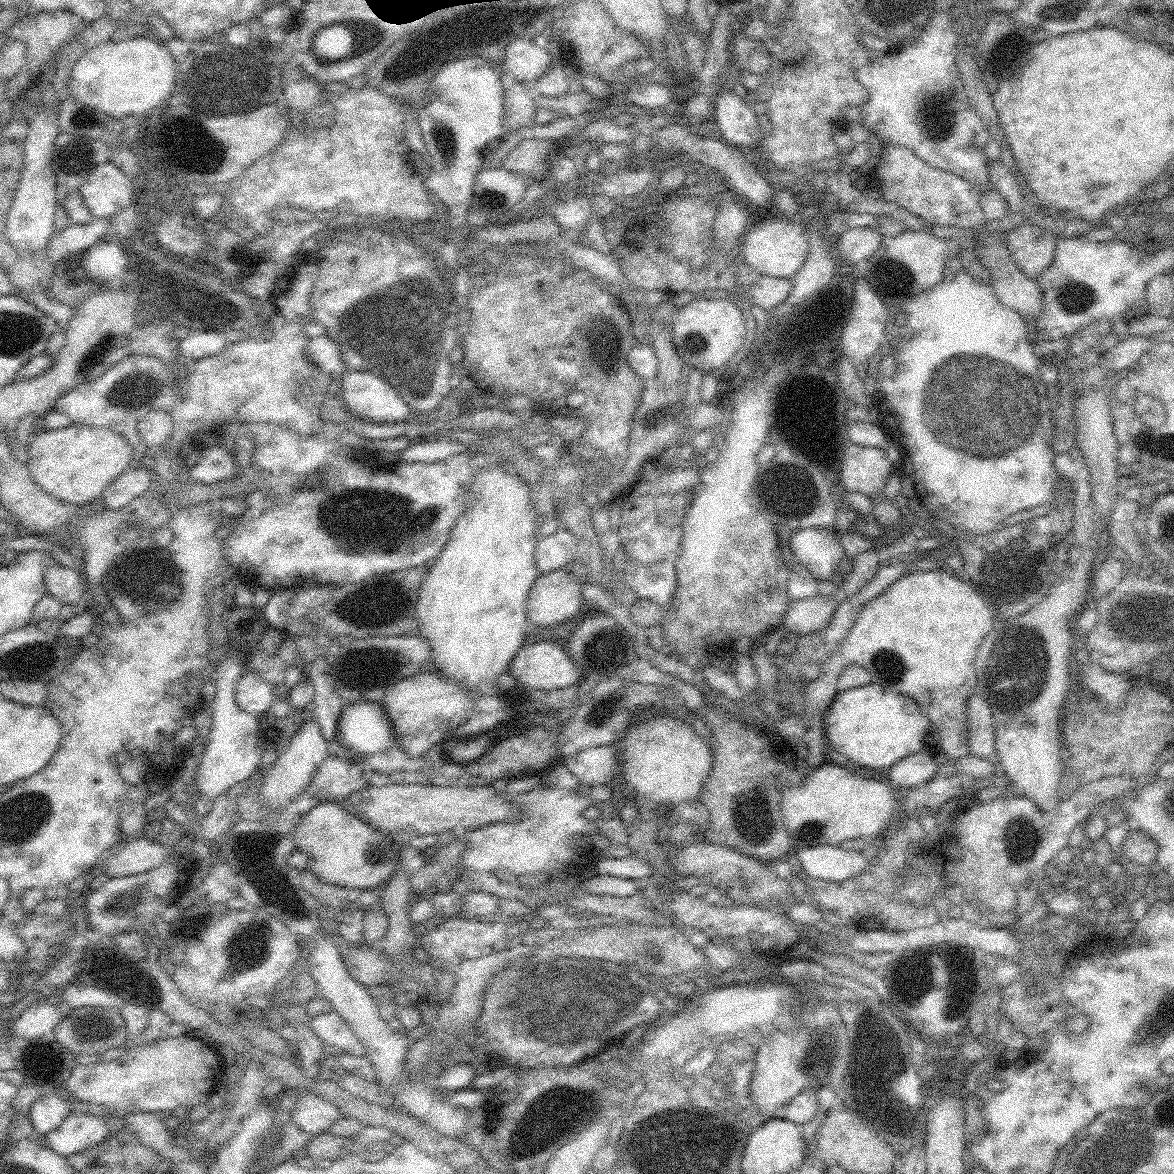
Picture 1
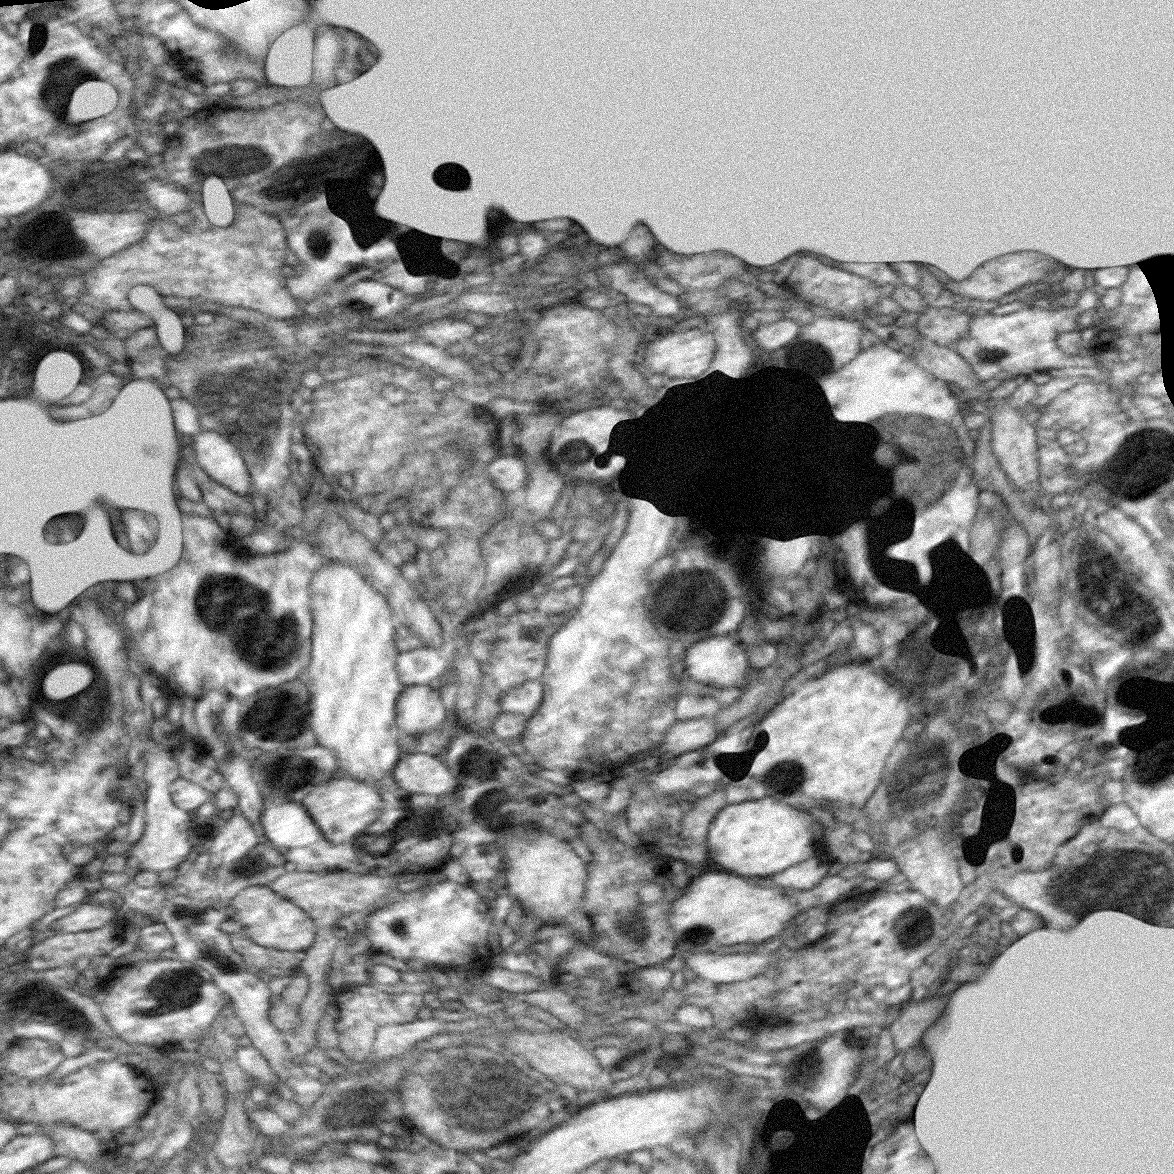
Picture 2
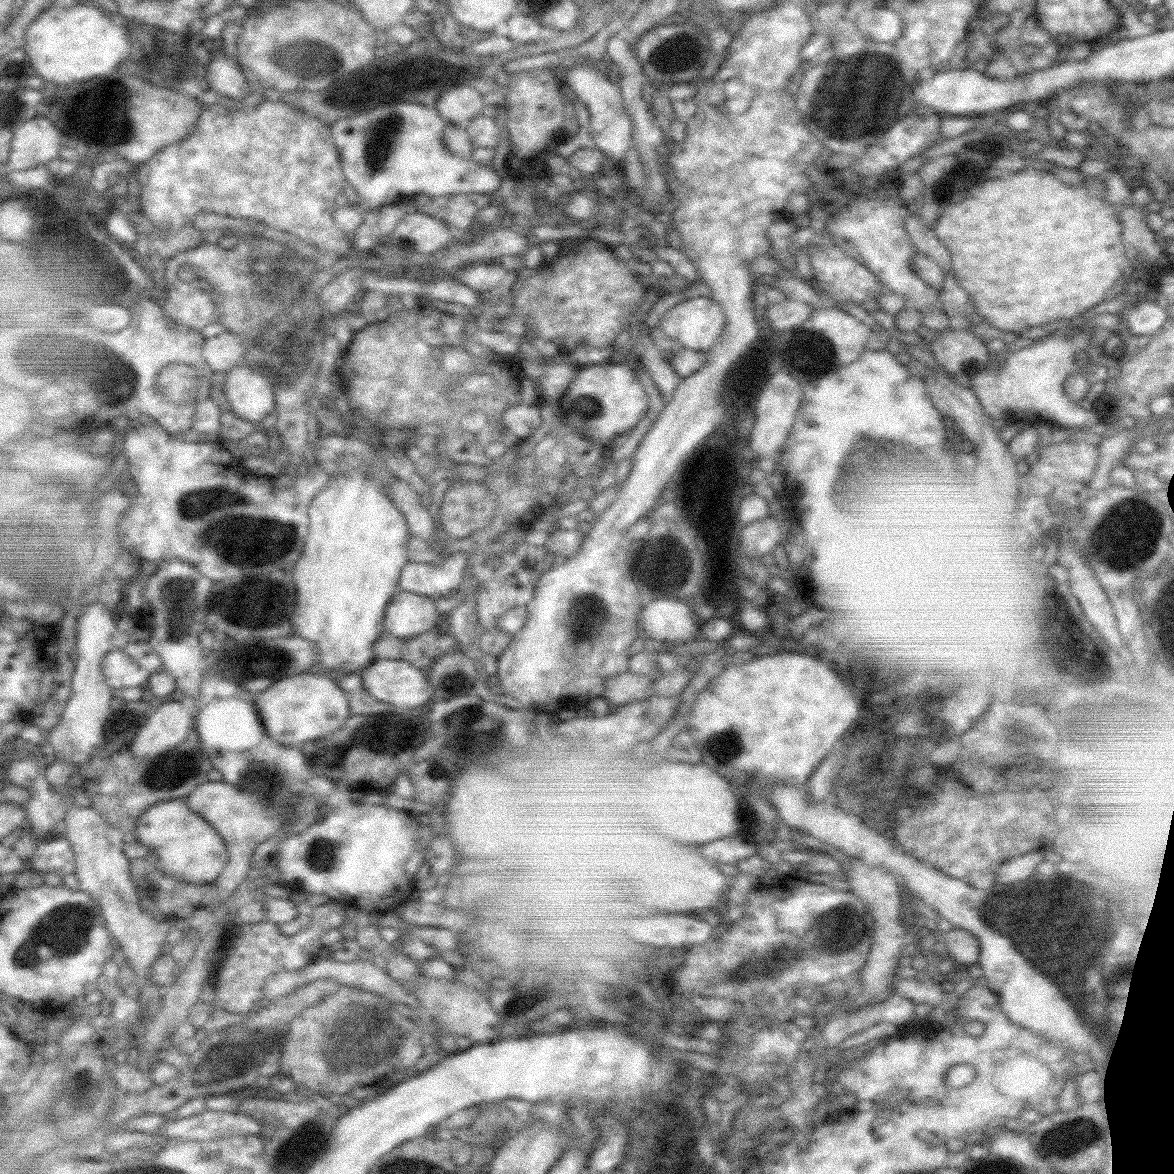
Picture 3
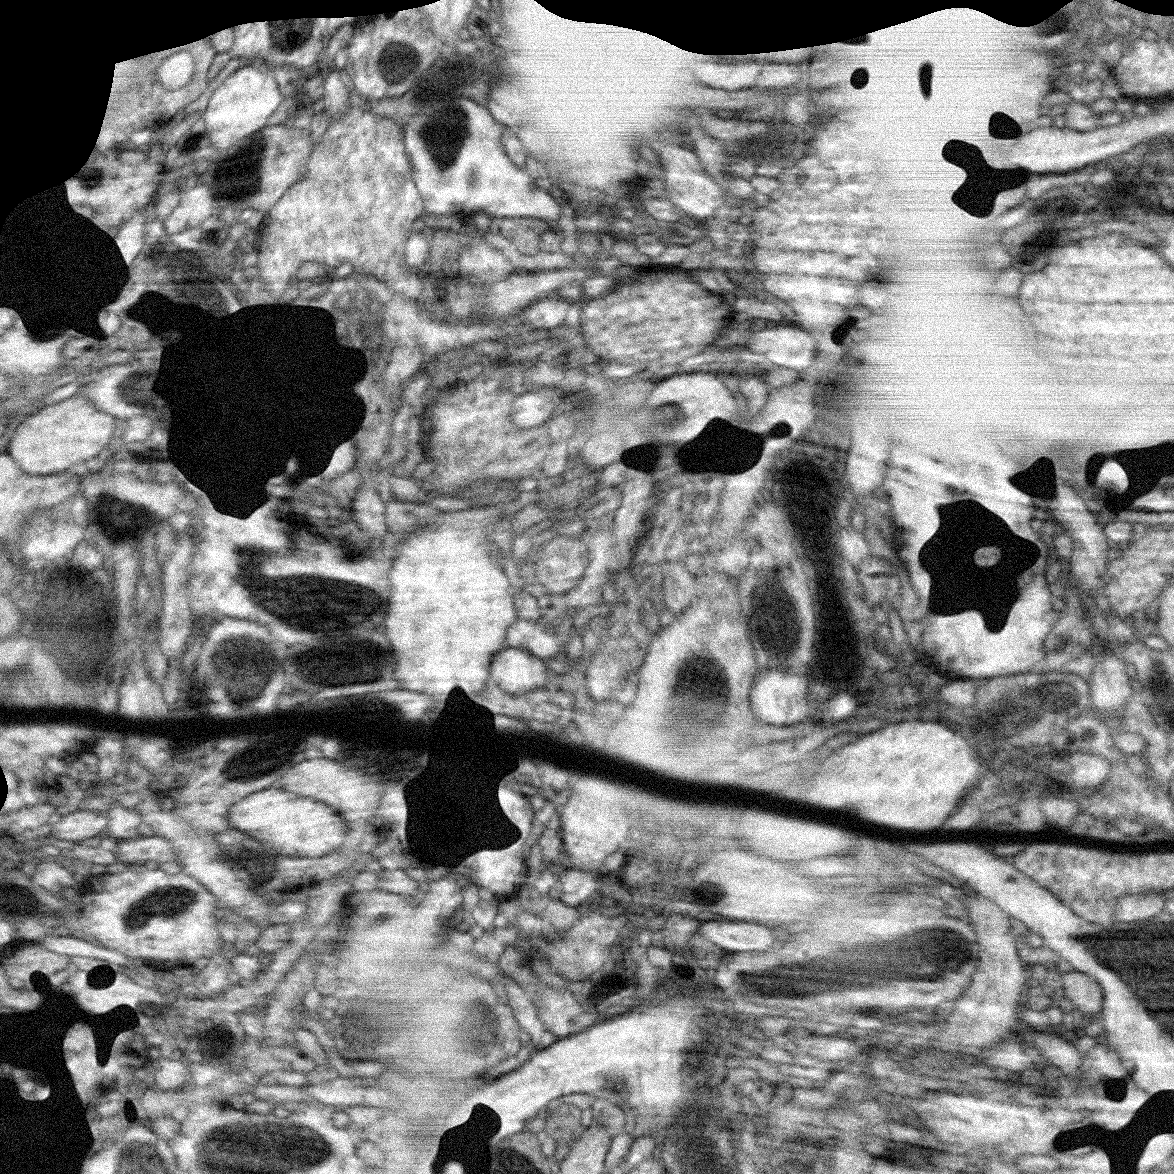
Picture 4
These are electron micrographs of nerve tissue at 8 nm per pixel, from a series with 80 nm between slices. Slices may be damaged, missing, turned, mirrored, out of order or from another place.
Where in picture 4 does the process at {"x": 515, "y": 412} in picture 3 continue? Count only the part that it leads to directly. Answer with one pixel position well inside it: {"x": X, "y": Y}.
{"x": 602, "y": 450}

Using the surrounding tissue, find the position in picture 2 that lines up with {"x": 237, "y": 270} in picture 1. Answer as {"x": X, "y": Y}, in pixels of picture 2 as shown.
{"x": 98, "y": 335}

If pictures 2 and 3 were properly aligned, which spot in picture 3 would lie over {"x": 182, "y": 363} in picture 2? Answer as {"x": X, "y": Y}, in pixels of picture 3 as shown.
{"x": 224, "y": 294}

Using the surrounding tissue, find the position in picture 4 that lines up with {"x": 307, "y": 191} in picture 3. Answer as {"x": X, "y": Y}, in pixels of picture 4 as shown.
{"x": 389, "y": 214}

